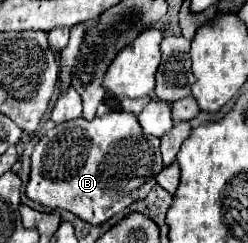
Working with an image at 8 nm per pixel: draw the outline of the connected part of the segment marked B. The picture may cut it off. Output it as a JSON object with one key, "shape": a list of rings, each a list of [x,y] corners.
{"shape":[[[108,112],[94,120],[76,118],[48,130],[36,144],[32,154],[32,172],[26,196],[44,208],[64,208],[90,224],[104,224],[136,200],[144,200],[156,186],[156,176],[164,168],[160,156],[160,140],[146,136],[132,112]]]}

